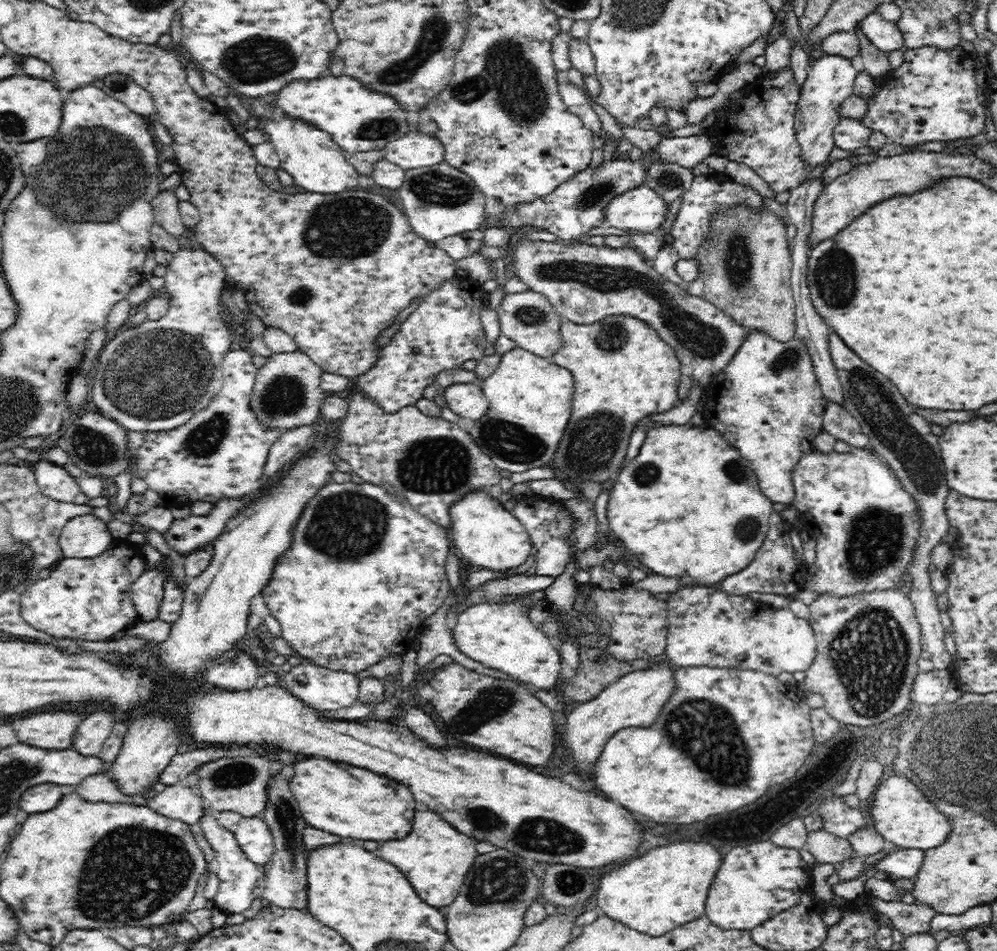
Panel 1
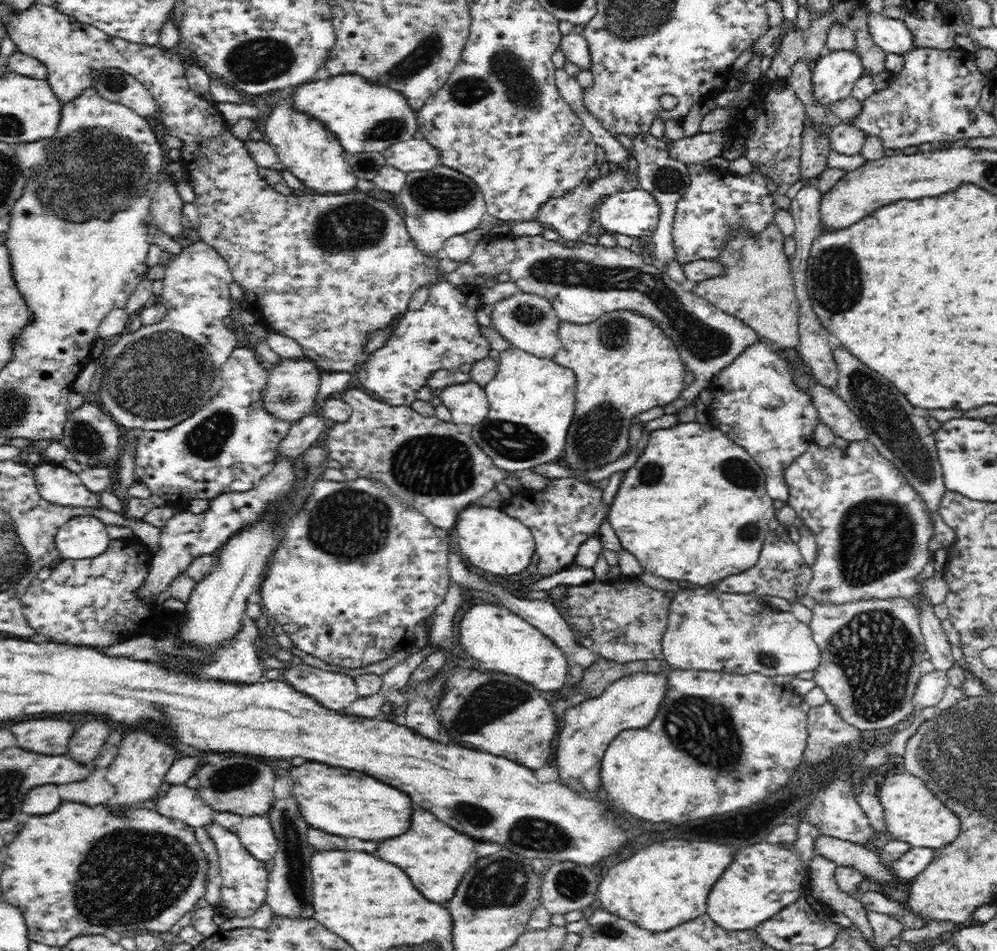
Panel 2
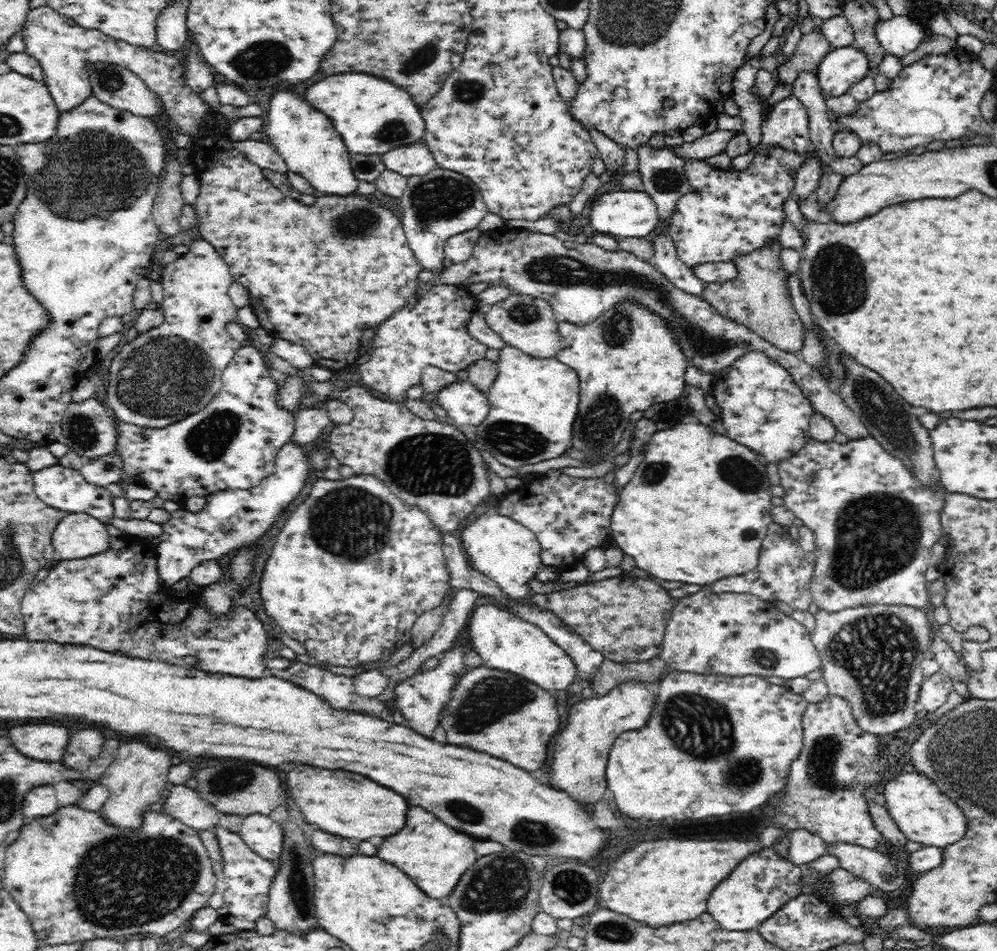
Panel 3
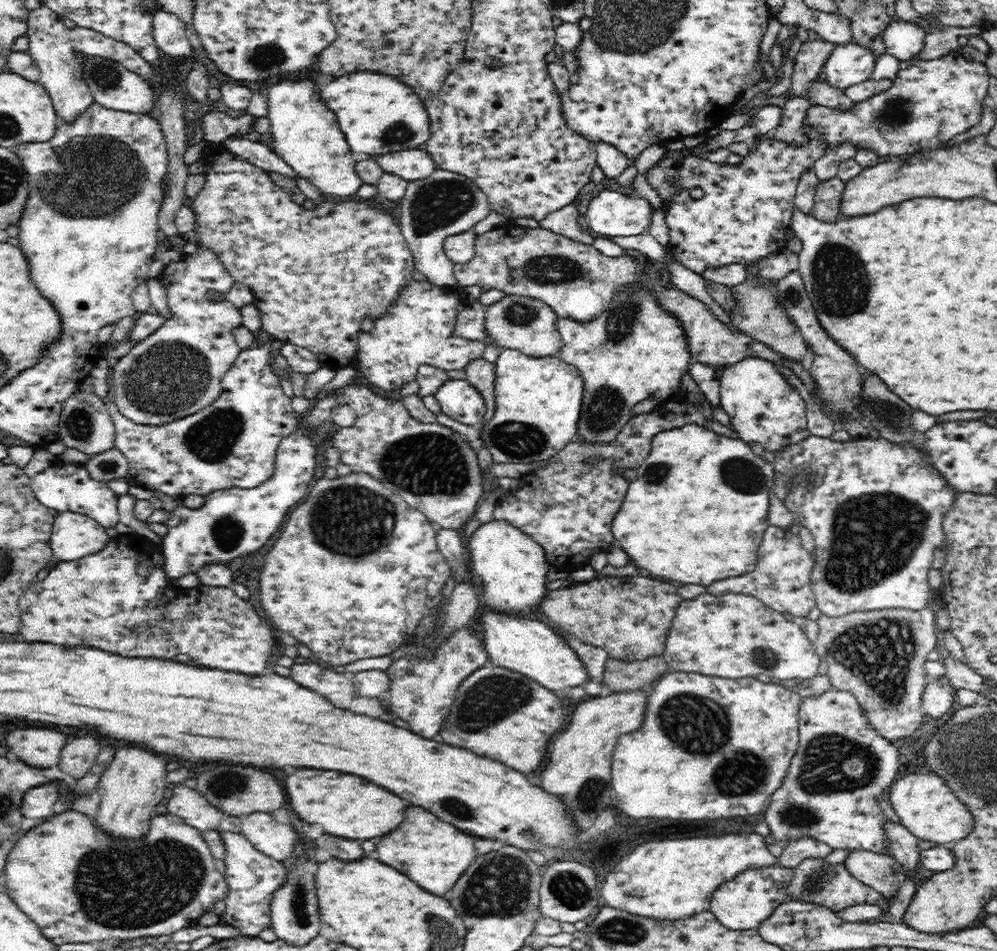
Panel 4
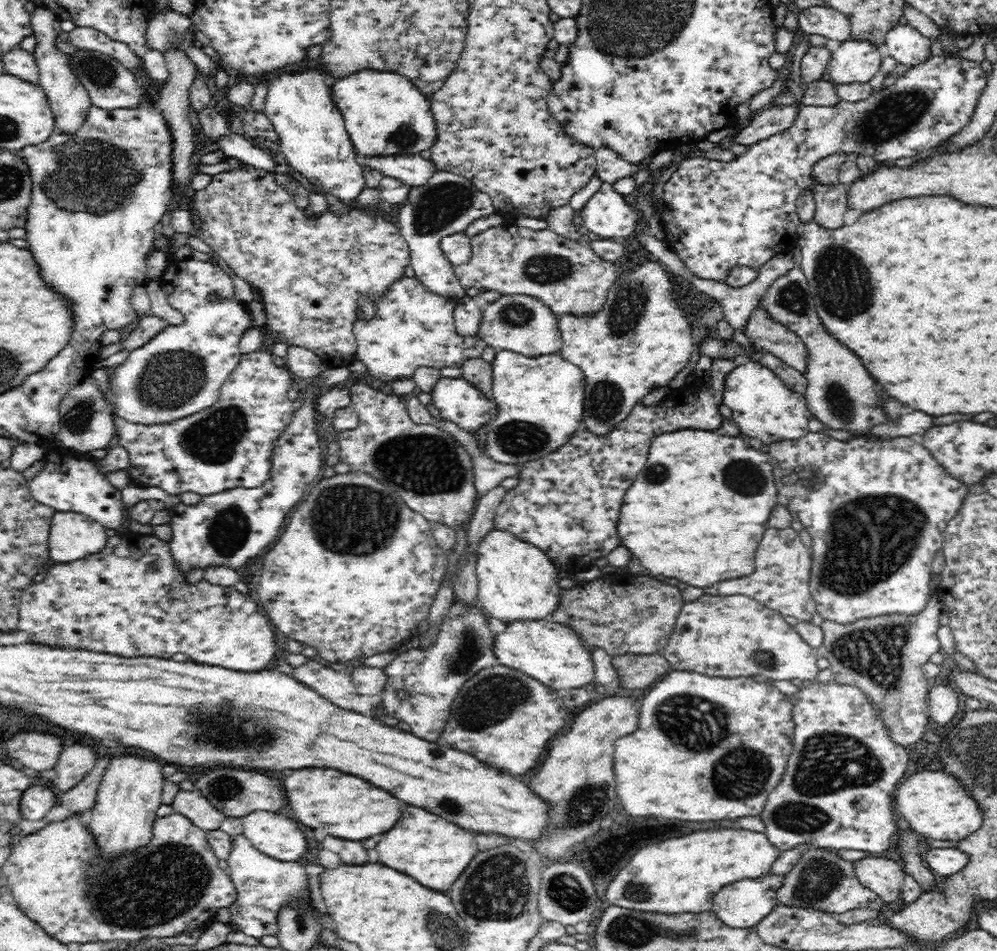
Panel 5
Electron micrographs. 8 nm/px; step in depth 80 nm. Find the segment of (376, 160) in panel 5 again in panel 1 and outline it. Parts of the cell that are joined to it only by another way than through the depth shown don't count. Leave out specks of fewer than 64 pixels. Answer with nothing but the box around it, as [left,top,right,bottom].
[382,132,445,172]

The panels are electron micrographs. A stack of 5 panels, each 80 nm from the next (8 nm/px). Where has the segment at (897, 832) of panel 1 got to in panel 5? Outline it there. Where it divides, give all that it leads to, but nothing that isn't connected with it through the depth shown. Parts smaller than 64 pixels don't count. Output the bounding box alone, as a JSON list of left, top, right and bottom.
[893,772,981,841]

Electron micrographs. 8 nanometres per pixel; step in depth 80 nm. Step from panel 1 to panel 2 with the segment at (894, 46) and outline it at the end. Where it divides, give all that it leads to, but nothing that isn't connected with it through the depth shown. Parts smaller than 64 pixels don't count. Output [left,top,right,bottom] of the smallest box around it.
[868,12,914,55]

